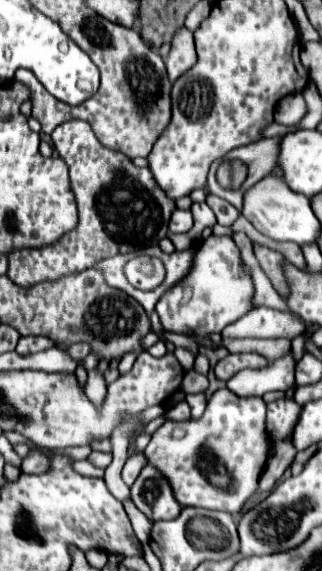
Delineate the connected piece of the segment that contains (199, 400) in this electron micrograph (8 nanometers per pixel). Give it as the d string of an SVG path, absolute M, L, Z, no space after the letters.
M198 392L198 394L188 394L186 396L186 402L190 404L191 419L199 419L204 414L204 408L206 408L206 394L204 392Z

